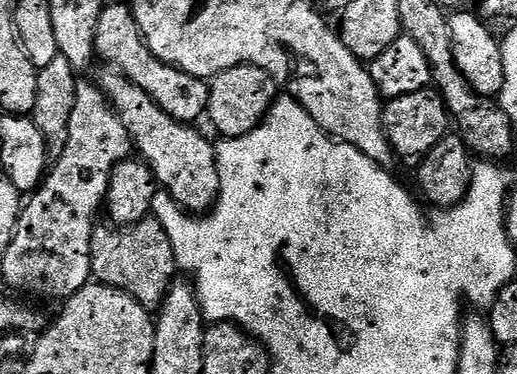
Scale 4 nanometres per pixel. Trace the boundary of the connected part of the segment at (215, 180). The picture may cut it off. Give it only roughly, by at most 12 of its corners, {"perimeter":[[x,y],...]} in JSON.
{"perimeter":[[106,70],[137,155],[191,214],[218,202],[215,145]]}

